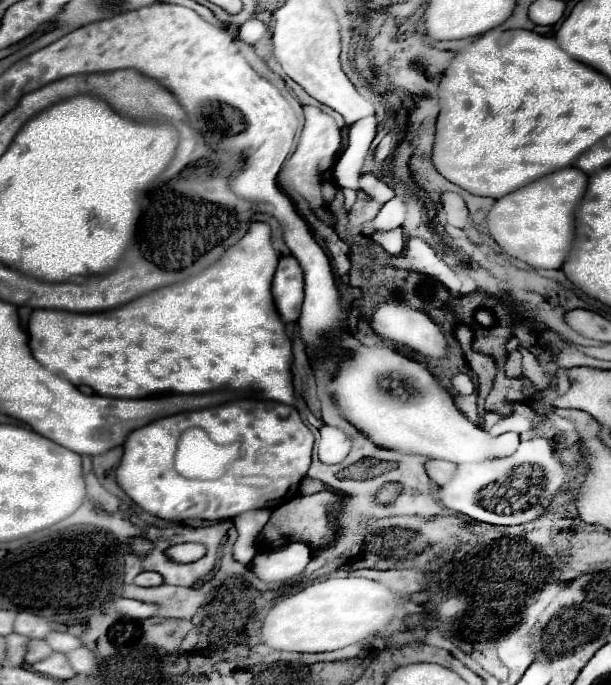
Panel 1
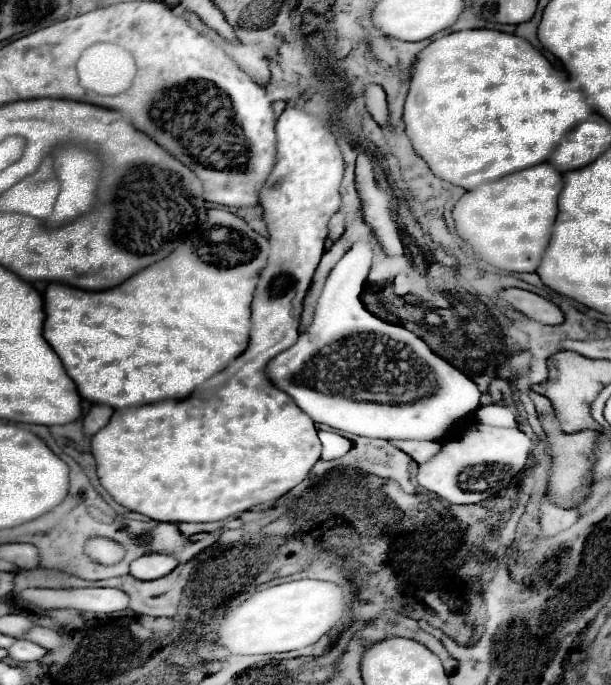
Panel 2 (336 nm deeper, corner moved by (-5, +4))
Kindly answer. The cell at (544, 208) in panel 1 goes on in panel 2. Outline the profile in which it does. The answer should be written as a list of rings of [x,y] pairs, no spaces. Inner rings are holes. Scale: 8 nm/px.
[[[547,163],[511,173],[493,183],[483,183],[455,203],[453,219],[457,235],[485,263],[511,271],[535,271],[547,247],[551,225],[557,215],[557,197],[561,191],[561,175]]]

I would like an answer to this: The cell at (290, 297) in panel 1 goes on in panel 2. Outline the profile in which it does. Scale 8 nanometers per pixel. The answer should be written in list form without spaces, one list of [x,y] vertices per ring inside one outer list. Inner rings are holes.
[[[291,105],[281,113],[275,133],[277,161],[259,193],[271,251],[251,301],[253,327],[245,353],[231,361],[227,369],[205,381],[189,399],[141,405],[135,411],[131,407],[115,411],[111,421],[91,439],[91,453],[103,489],[119,505],[155,521],[221,521],[235,513],[249,511],[255,505],[267,505],[299,485],[321,453],[321,443],[311,417],[307,417],[287,393],[271,385],[265,377],[265,367],[299,337],[303,297],[323,255],[327,221],[341,205],[339,185],[343,179],[343,157],[337,139],[321,119]]]

